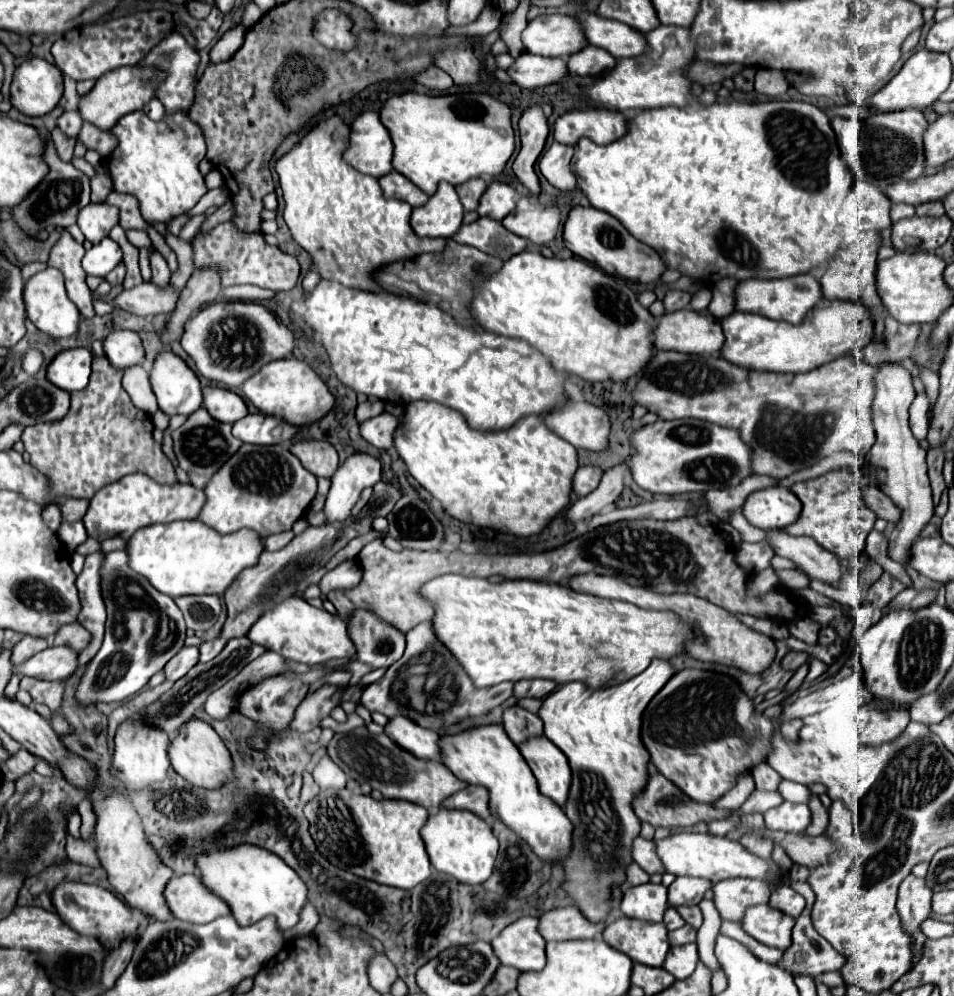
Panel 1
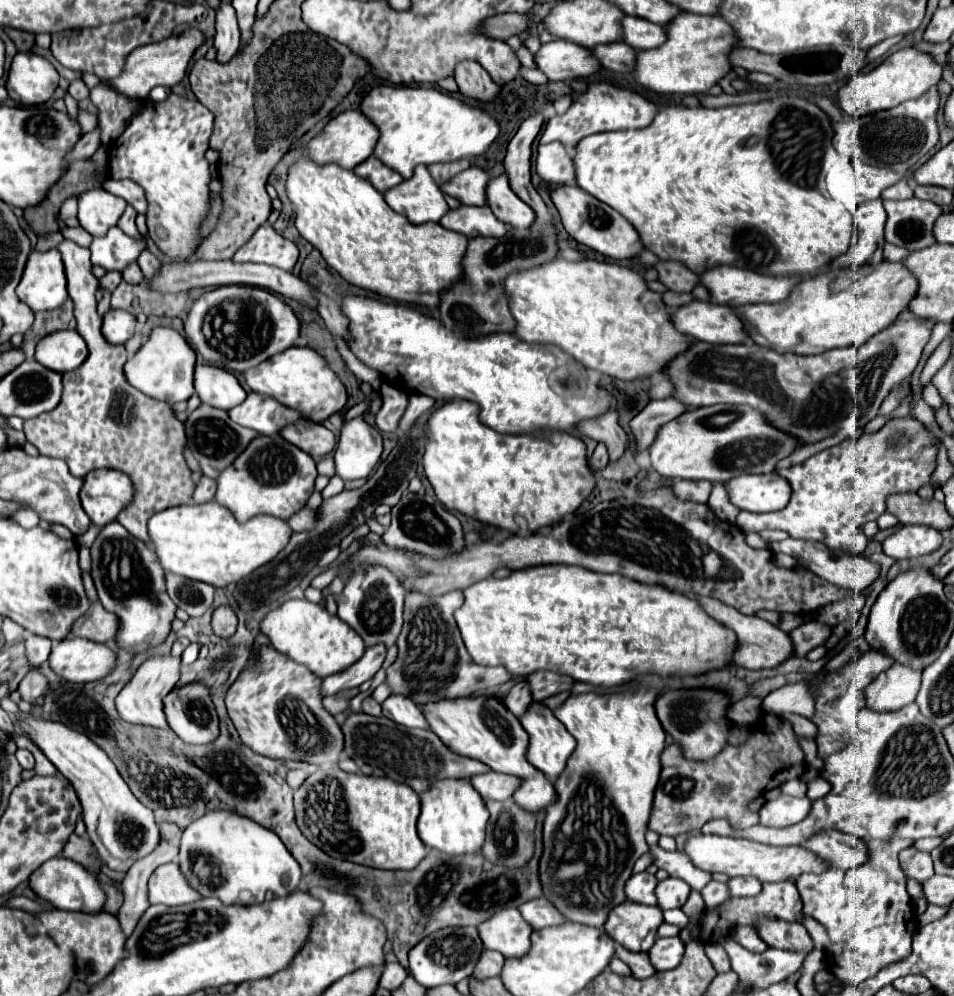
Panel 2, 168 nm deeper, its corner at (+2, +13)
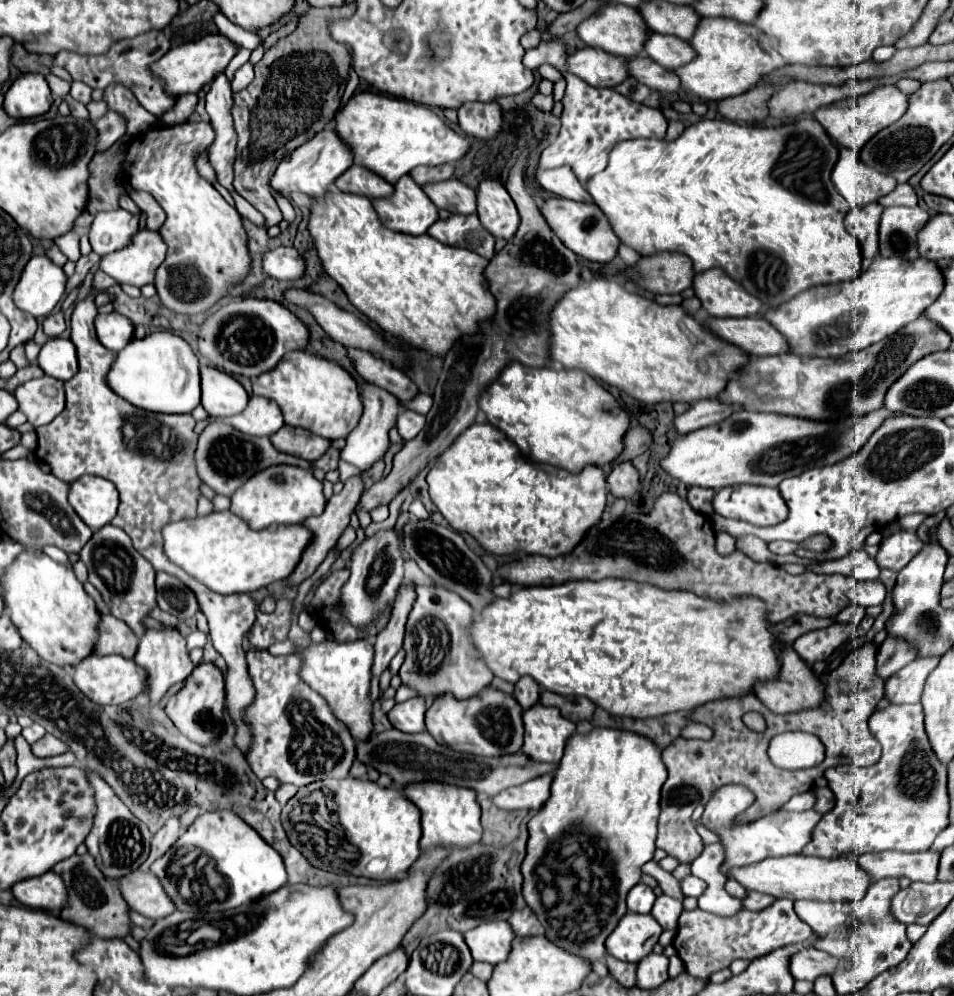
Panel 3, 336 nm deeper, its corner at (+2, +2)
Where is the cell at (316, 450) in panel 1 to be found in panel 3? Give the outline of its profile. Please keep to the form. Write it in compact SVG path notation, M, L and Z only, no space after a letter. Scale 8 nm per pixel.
M283 426L279 432L273 434L271 442L275 444L277 450L281 450L285 454L293 454L311 464L315 460L319 460L331 446L331 442L327 438L321 438L317 434L311 434L303 428L293 428L293 426Z

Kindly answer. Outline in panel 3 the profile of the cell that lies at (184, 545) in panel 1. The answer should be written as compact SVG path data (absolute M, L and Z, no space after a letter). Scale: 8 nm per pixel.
M211 512L193 520L169 522L163 530L163 550L167 558L181 570L189 572L197 582L205 584L217 594L243 594L265 588L267 584L287 578L305 548L311 534L307 528L295 526L269 526L251 530L233 512Z

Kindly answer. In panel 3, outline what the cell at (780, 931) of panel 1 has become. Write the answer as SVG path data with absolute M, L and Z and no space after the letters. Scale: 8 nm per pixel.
M815 948L801 950L789 958L789 972L795 980L815 980L821 974L833 974L837 968L849 968L849 964Z

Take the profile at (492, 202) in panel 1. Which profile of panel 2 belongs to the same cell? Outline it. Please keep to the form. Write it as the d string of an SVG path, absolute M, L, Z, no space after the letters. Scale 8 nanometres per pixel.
M469 167L463 173L457 173L449 181L441 185L445 195L459 199L463 205L485 205L485 189L487 189L487 173L479 167Z

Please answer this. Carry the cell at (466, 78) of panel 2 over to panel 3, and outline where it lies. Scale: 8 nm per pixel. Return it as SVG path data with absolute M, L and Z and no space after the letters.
M465 102L459 108L459 126L471 136L489 140L501 128L501 112L503 108L497 102Z

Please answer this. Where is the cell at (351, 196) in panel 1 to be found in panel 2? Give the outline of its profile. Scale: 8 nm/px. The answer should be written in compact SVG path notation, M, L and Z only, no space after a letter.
M301 157L301 159L297 159L297 161L291 165L291 169L289 169L289 177L287 177L287 195L289 195L291 203L293 203L293 211L295 211L295 227L299 229L301 237L305 237L315 249L319 249L321 255L323 255L323 259L327 261L327 265L333 267L333 269L335 269L335 271L337 271L347 283L351 283L351 285L355 285L355 287L361 287L361 289L365 289L365 291L377 293L379 297L387 297L387 299L393 299L393 301L415 303L415 305L423 305L423 307L427 307L427 309L435 309L435 307L439 307L439 303L441 303L441 293L443 293L445 289L449 289L451 285L457 285L457 283L463 279L463 265L461 265L461 261L463 261L465 247L467 247L467 241L469 241L469 239L465 239L461 233L447 231L447 229L441 227L439 223L411 225L403 215L397 215L397 213L385 203L383 193L379 193L369 181L357 177L353 171L341 169L341 167L333 165L333 163L319 167L319 165L313 165L313 161L309 161L307 157Z

